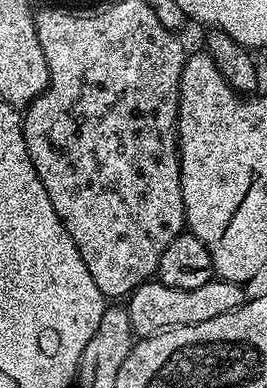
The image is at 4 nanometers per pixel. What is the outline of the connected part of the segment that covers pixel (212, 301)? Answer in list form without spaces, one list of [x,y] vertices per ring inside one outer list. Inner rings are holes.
[[[212,278],[205,286],[197,286],[197,290],[173,290],[173,286],[165,286],[158,282],[140,284],[131,293],[125,307],[129,314],[129,322],[133,326],[136,337],[152,336],[165,328],[193,326],[201,322],[209,322],[209,318],[217,318],[221,314],[229,314],[229,310],[237,310],[249,299],[248,289],[237,282]]]

